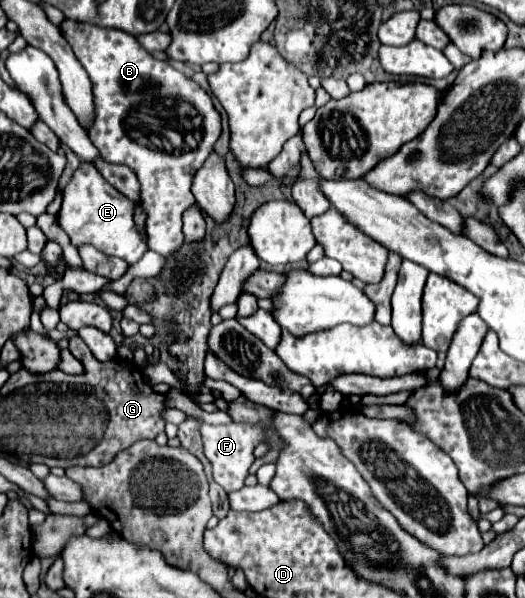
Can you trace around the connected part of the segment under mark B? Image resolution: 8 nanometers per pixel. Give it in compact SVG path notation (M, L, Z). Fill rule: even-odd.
M65 19L59 27L93 83L95 117L87 135L103 159L135 171L141 183L141 207L147 213L147 245L171 257L183 245L181 215L195 205L191 181L221 135L221 117L193 79L155 59L137 37L73 19ZM175 133L181 135L179 149L167 139Z

